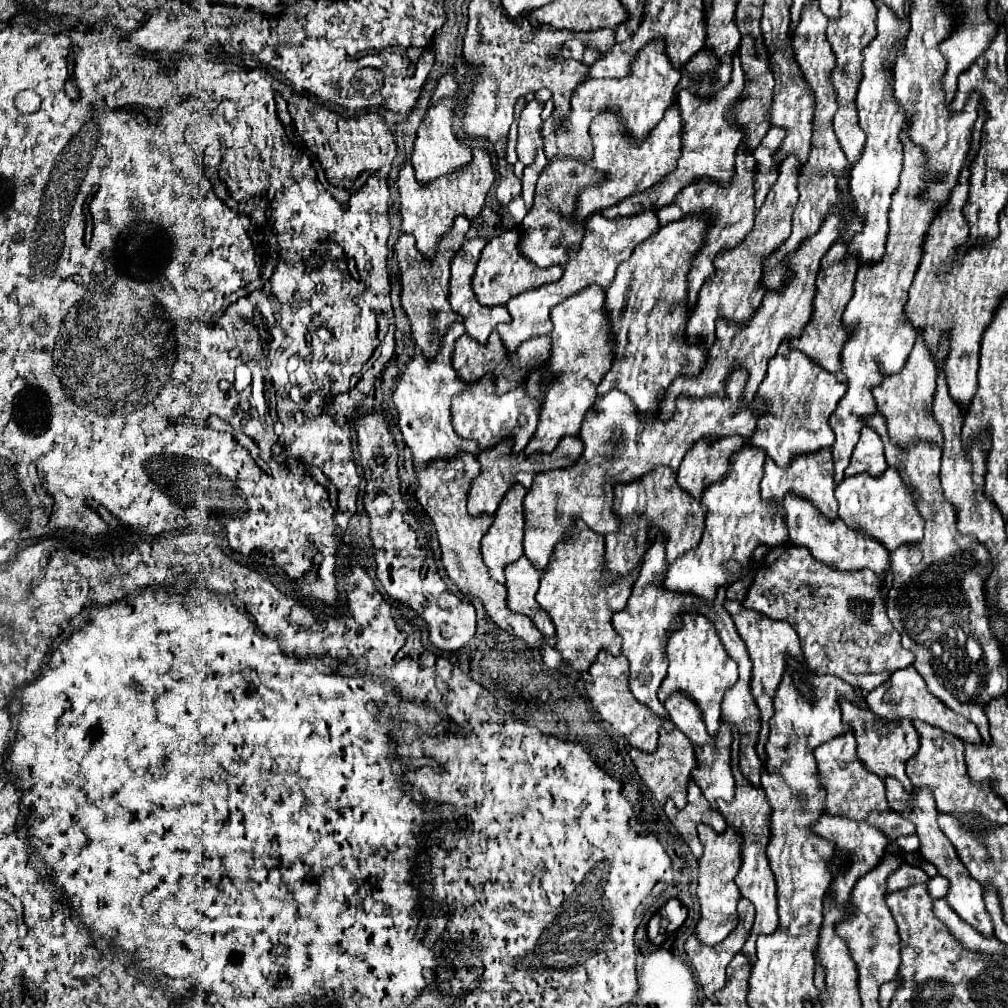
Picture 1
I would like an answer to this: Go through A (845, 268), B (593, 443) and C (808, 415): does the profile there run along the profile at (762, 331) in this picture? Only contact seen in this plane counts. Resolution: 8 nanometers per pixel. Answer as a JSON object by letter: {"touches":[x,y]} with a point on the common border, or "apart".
{"A":{"touches":[815,286]},"B":{"touches":[713,393]},"C":{"touches":[767,368]}}

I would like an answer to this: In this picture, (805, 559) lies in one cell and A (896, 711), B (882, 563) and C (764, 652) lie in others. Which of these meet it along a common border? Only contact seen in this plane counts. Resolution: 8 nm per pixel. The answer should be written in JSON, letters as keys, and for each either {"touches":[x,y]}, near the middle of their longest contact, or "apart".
{"A":{"touches":[887,679]},"B":{"touches":[811,552]},"C":{"touches":[779,620]}}

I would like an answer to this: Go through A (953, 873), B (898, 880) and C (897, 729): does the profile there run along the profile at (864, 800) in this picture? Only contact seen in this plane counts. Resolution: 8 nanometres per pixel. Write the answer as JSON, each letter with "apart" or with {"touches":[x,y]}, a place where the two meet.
{"A":{"touches":[886,797]},"B":"apart","C":{"touches":[861,759]}}

